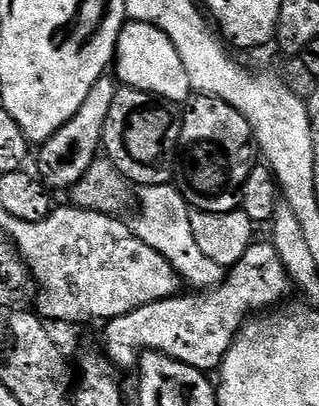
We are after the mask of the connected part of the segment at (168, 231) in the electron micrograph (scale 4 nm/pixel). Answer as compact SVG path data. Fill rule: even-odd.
M165 183L155 187L144 187L137 192L136 207L138 203L138 216L132 219L132 226L136 237L144 241L144 245L152 245L172 269L176 269L179 280L188 283L192 289L213 289L226 278L227 268L216 265L200 249L196 237L192 234L192 210L181 190L177 186ZM139 194L139 195L138 195Z

